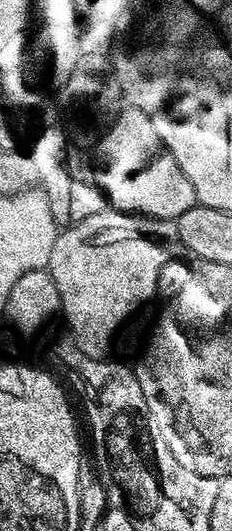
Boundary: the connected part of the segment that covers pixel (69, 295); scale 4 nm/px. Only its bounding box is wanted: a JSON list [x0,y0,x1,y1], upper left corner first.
[46,208,181,358]

